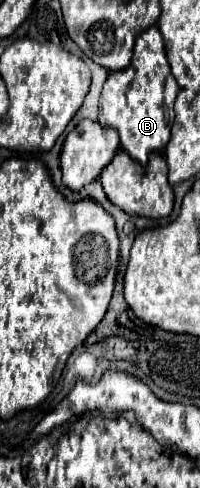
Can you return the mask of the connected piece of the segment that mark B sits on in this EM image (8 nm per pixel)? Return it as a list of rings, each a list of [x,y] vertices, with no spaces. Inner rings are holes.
[[[153,25],[137,37],[131,65],[123,71],[109,73],[107,81],[103,83],[99,101],[99,123],[117,129],[121,137],[121,147],[141,165],[147,165],[149,155],[165,149],[171,137],[171,125],[175,117],[173,103],[177,93],[179,85],[171,75],[161,33]]]

